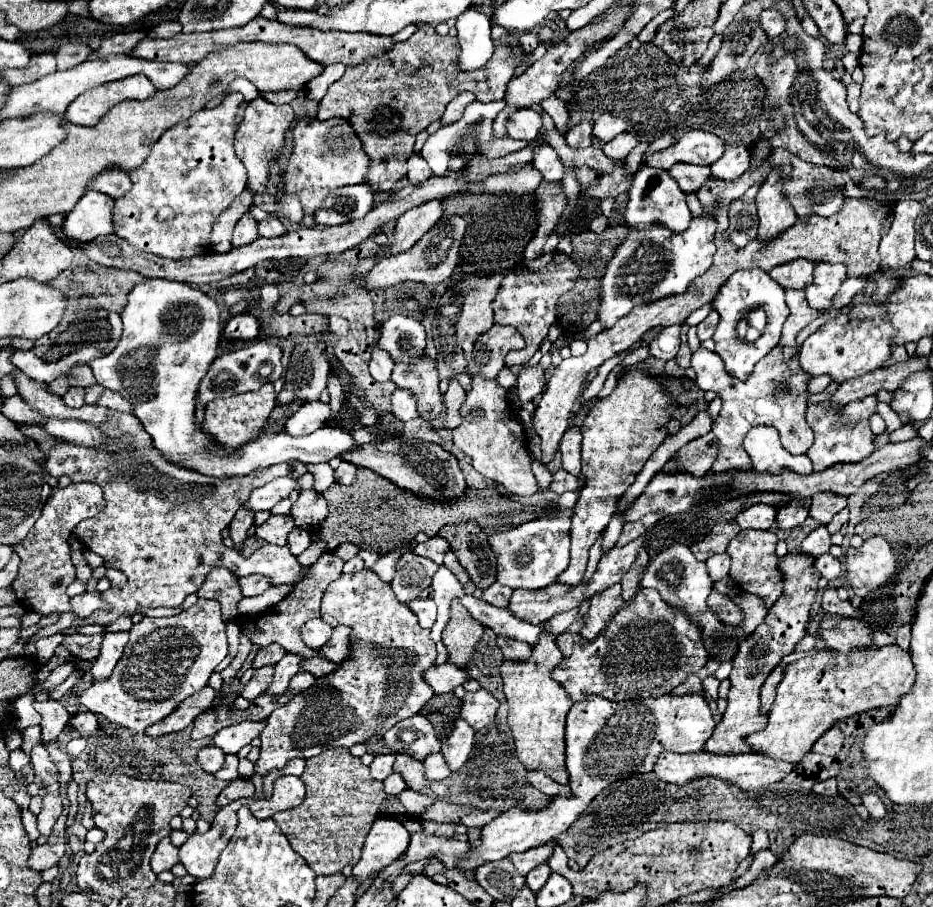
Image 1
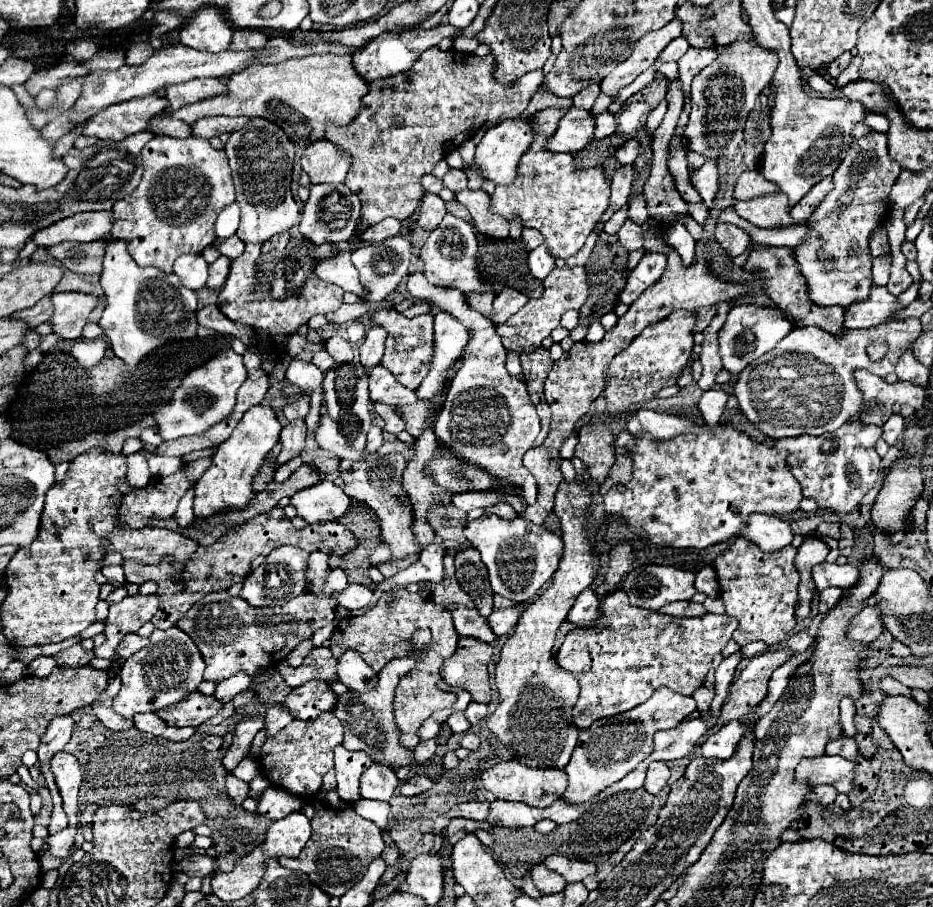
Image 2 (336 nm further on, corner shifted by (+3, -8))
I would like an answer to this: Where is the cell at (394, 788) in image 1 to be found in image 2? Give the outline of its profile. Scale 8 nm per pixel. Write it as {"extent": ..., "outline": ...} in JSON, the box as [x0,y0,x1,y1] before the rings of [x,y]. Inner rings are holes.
{"extent":[401,776,433,796],"outline":[[[415,776],[415,778],[401,784],[401,794],[403,796],[417,796],[417,794],[429,790],[431,786],[433,786],[433,782],[427,776]]]}

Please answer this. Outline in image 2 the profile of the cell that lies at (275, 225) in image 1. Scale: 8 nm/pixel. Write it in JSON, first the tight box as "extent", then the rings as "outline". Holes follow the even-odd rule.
{"extent":[211,234,245,258],"outline":[[[233,234],[229,238],[215,238],[215,242],[211,242],[211,246],[215,246],[219,250],[219,254],[223,254],[227,258],[237,258],[245,250],[245,244],[239,240],[237,234]]]}

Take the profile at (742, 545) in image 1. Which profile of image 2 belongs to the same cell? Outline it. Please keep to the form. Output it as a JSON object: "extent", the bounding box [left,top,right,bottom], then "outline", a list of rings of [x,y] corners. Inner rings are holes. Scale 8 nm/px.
{"extent":[713,536,799,646],"outline":[[[741,536],[721,556],[717,556],[713,568],[719,578],[719,598],[723,600],[727,614],[739,620],[739,628],[733,632],[733,640],[739,646],[749,642],[765,642],[767,646],[775,646],[795,628],[799,584],[799,572],[793,564],[795,554],[795,546],[785,546],[779,552],[767,554]]]}

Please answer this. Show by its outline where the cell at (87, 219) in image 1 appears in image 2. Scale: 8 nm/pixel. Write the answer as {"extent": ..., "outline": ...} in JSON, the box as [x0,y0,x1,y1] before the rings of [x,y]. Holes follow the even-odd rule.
{"extent":[33,212,113,248],"outline":[[[79,212],[71,218],[59,220],[39,232],[35,232],[33,240],[41,248],[55,246],[65,240],[91,242],[105,238],[113,224],[113,212]]]}

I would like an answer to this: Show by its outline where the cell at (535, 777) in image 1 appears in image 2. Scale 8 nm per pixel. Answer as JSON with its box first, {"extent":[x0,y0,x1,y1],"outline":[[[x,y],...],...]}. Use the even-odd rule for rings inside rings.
{"extent":[481,760,567,808],"outline":[[[511,760],[511,762],[499,762],[493,768],[485,770],[481,774],[483,786],[493,792],[499,800],[515,800],[515,802],[525,802],[527,806],[535,808],[547,808],[551,802],[563,796],[567,790],[567,774],[565,770],[555,770],[555,768],[527,768],[525,764]]]}

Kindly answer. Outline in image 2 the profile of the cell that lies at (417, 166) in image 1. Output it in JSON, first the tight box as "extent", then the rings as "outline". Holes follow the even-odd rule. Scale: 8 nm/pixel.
{"extent":[417,194,447,230],"outline":[[[425,194],[423,200],[421,200],[421,208],[419,208],[419,220],[417,224],[425,230],[435,230],[435,226],[441,224],[443,216],[447,214],[447,208],[445,208],[445,202],[437,196],[437,194]]]}

